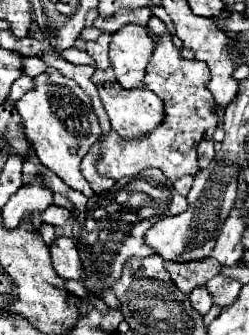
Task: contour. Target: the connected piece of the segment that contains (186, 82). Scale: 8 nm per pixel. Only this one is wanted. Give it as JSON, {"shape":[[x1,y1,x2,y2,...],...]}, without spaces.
{"shape":[[161,35,161,43,155,47,155,53,151,55,151,61,147,65,145,83,147,89,163,99,167,115,165,121,139,141,121,139,115,131,111,131,103,139,103,149,97,165,99,173,105,177,121,179,125,175,137,175,147,167,157,167,173,181,183,175,197,175,197,143,203,139,203,133,217,127,219,121,213,95,207,89,209,67,201,61,183,59,179,55,179,49,171,43,171,37]]}

